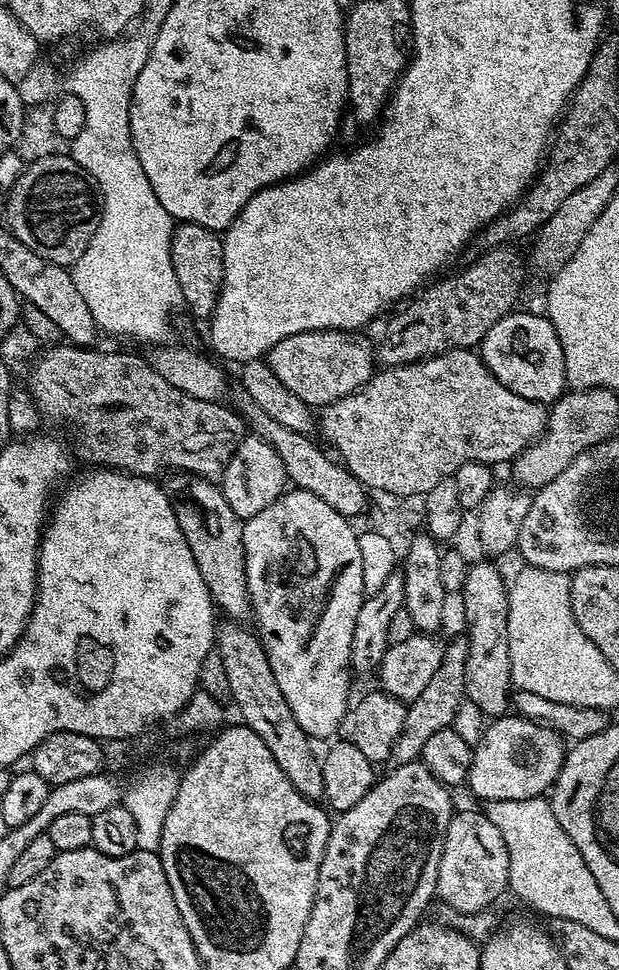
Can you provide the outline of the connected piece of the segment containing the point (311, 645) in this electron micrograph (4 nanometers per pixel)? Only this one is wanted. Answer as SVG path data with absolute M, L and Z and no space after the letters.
M299 490L285 491L266 510L258 510L254 518L244 521L244 557L246 558L246 586L252 603L252 616L256 620L255 631L260 637L260 645L266 650L266 658L270 662L270 670L274 670L274 682L278 682L278 690L282 690L282 698L286 698L290 710L294 710L294 718L298 726L308 737L335 737L341 731L344 715L348 713L350 699L348 691L352 688L352 639L354 638L354 622L358 622L358 610L362 610L362 602L366 595L362 586L362 553L358 551L358 532L352 529L349 517L338 514L338 510L330 510L322 498L314 498L314 494Z

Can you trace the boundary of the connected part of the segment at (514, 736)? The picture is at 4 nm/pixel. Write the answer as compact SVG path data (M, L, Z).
M505 714L493 719L474 745L466 788L481 802L544 796L555 784L565 755L566 744L559 732L525 720L523 716Z

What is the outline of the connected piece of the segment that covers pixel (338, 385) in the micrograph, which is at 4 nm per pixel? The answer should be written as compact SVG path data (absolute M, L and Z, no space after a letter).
M314 330L290 334L290 338L282 338L268 352L266 359L274 378L316 410L323 410L327 404L338 402L338 398L358 391L374 374L373 341L359 331Z

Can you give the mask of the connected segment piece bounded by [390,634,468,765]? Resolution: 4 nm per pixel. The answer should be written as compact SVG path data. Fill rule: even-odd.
M460 634L444 644L442 662L439 663L438 670L430 677L430 683L424 687L422 694L418 694L418 698L414 698L408 704L406 723L402 726L400 740L394 742L394 750L390 750L390 761L393 765L420 760L422 746L426 746L427 740L433 734L438 734L438 730L452 727L460 704L466 700L464 679L466 678L467 653L467 635Z

